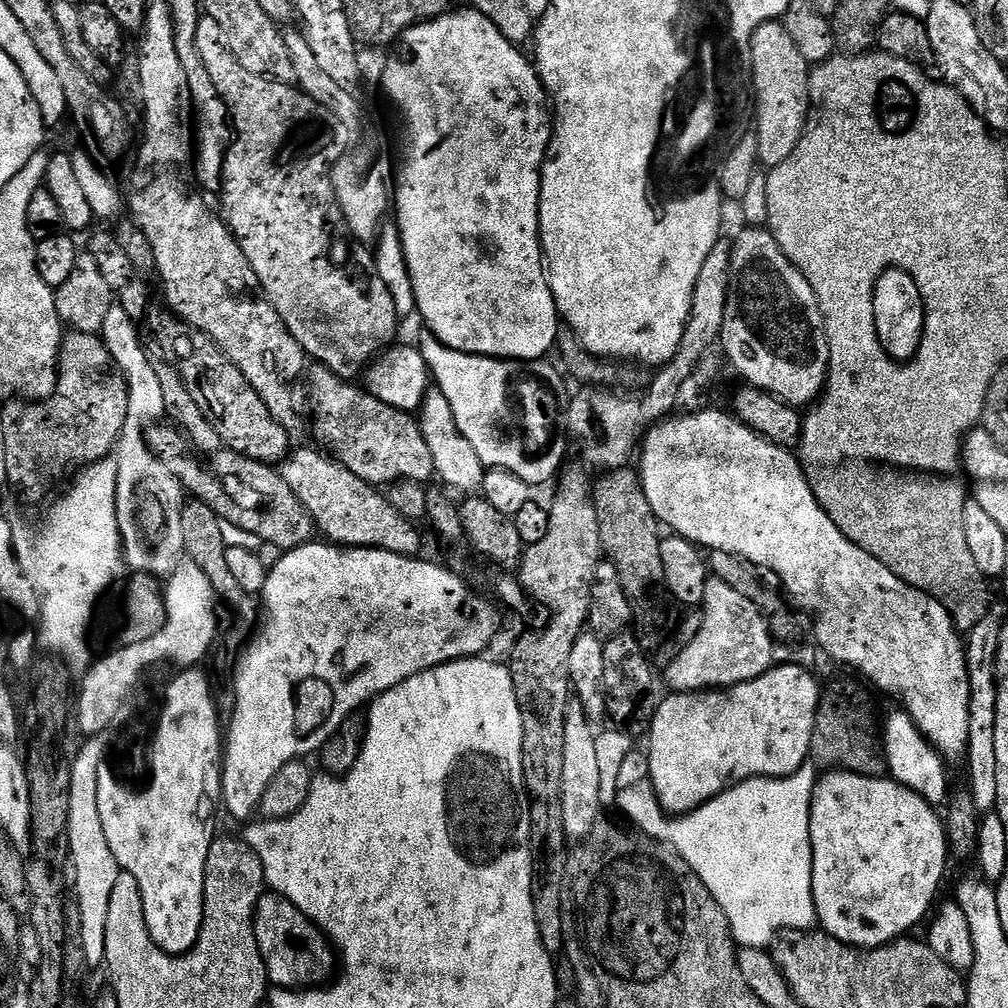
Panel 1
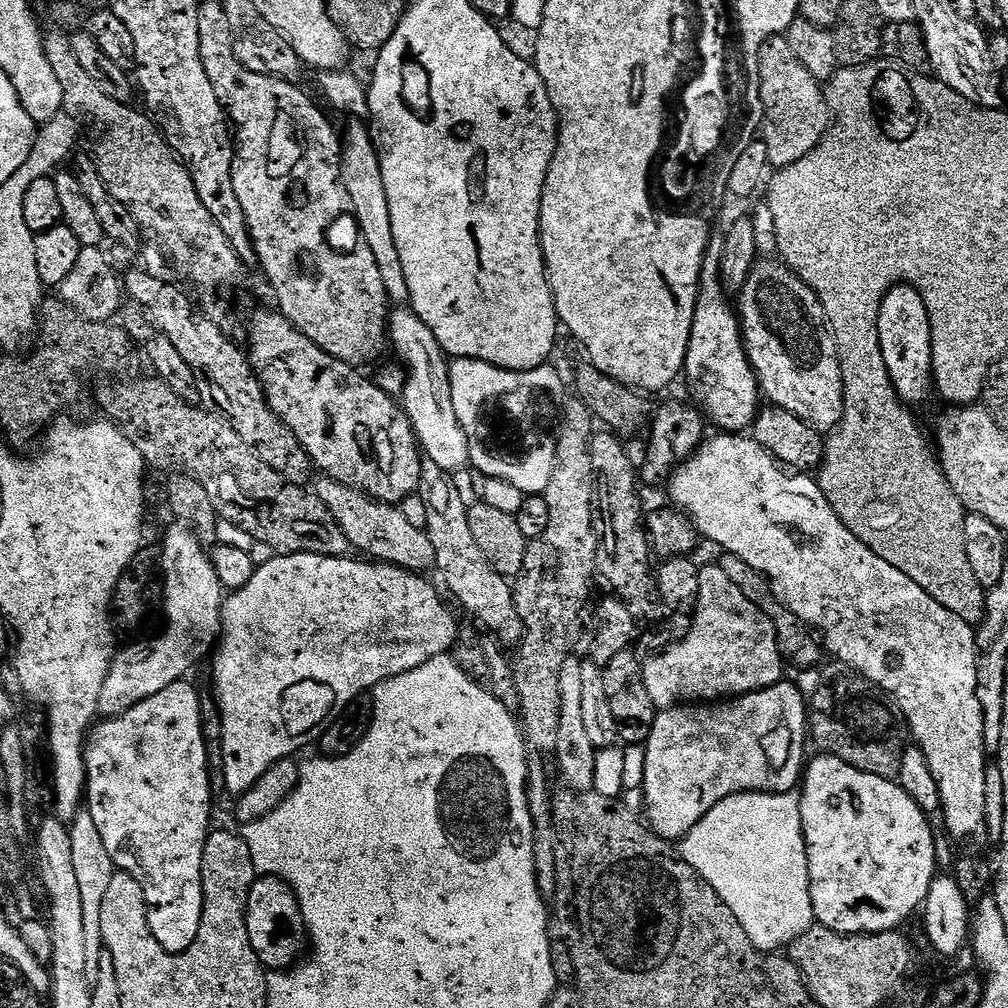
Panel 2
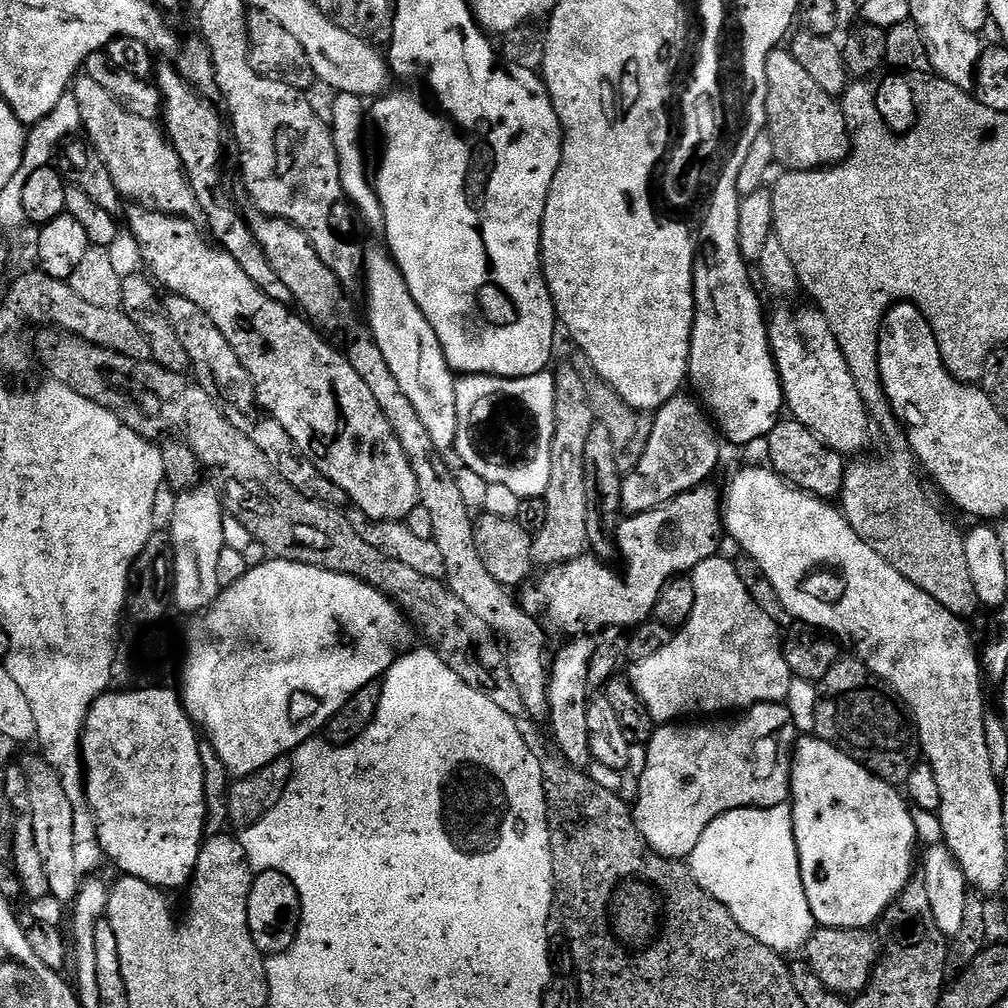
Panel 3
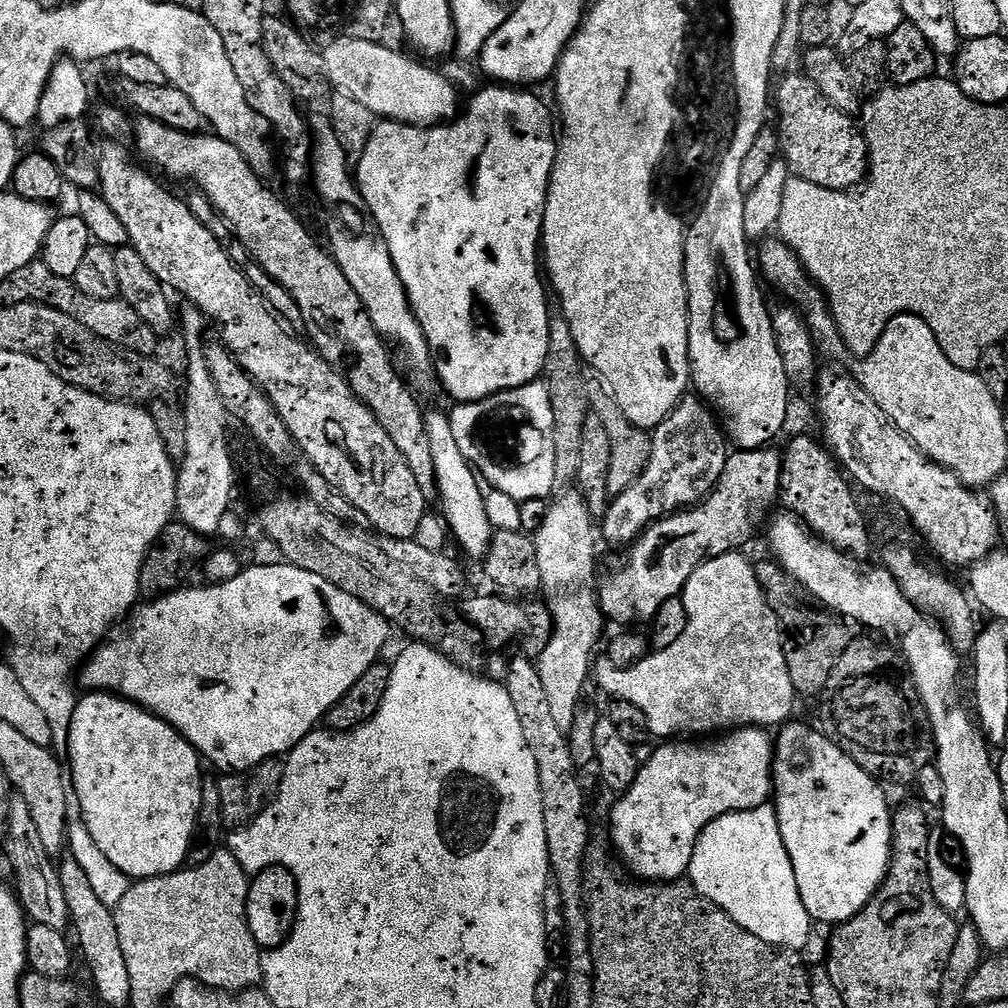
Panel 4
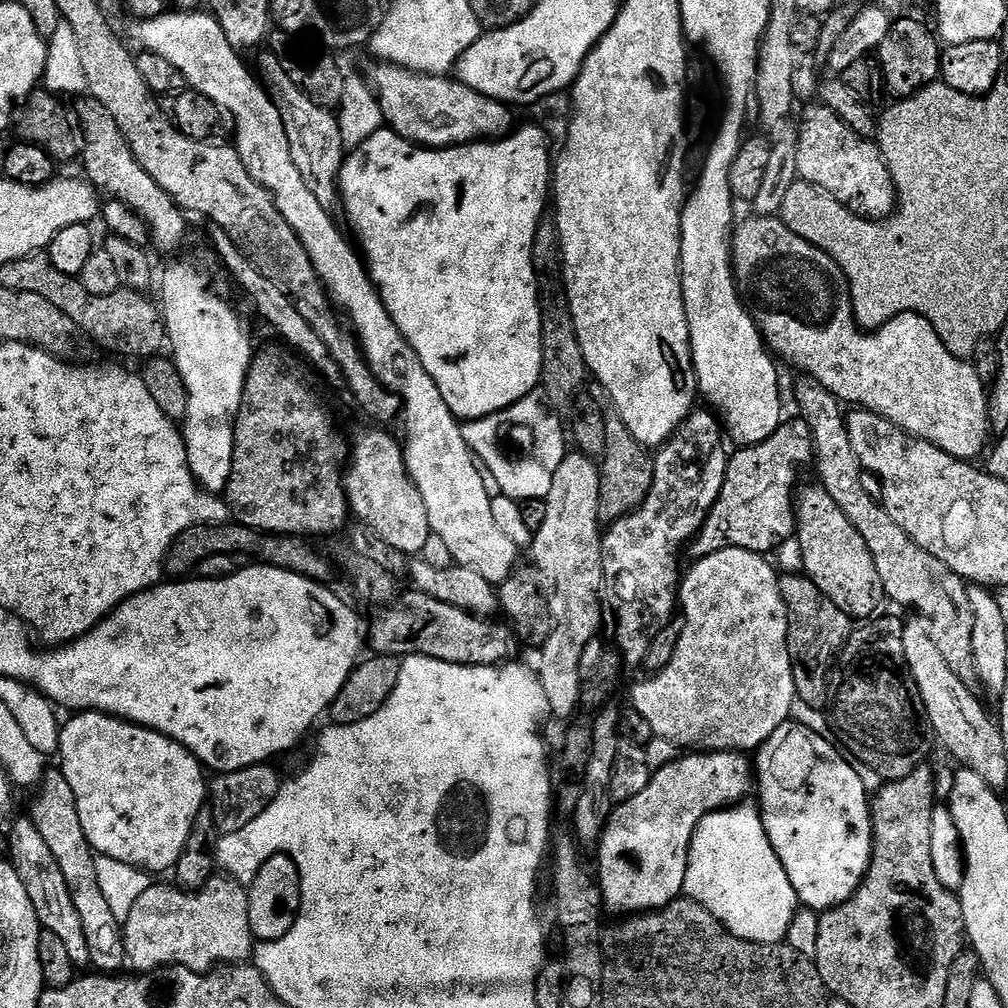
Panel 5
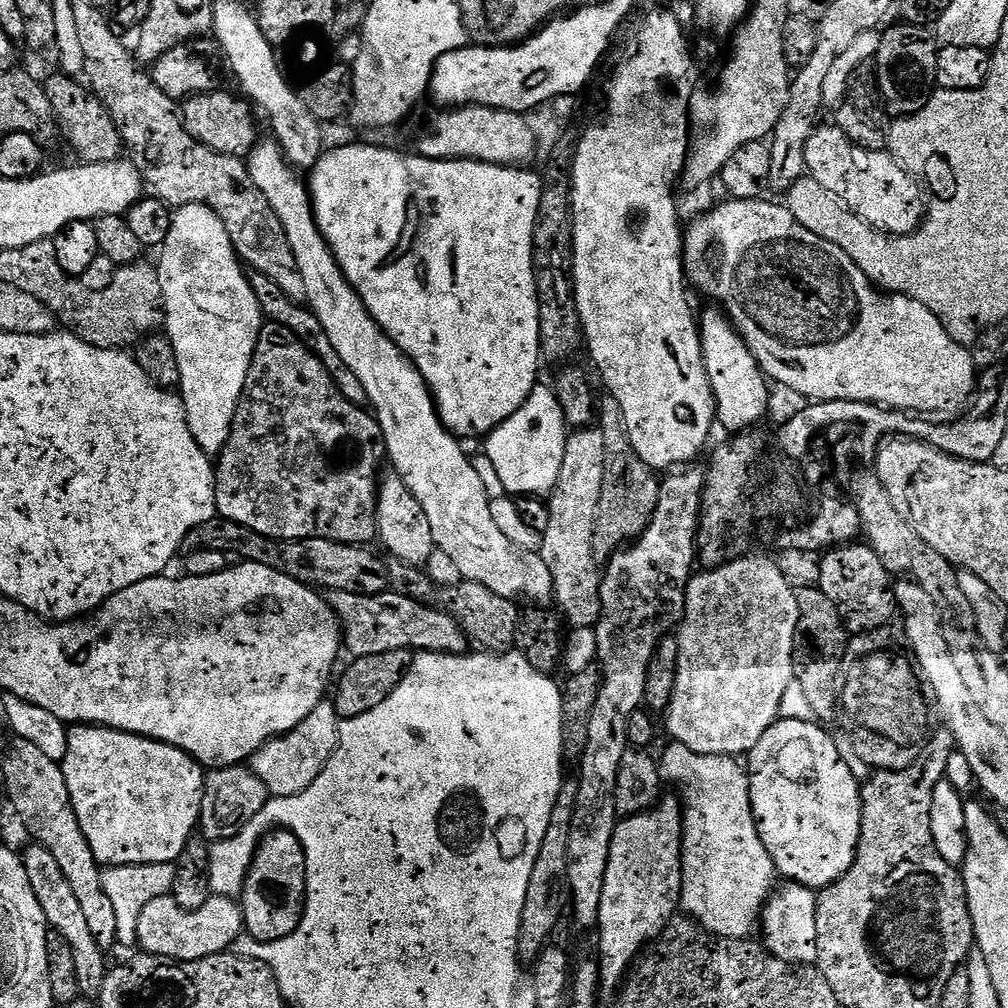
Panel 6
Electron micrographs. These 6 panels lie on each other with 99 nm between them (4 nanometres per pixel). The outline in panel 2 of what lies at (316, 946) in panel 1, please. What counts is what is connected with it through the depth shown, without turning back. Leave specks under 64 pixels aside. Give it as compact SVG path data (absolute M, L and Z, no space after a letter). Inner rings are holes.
M271 874L257 878L250 890L246 930L250 934L250 946L254 946L260 955L260 963L268 970L287 970L293 967L305 955L310 944L308 927L304 924L300 903L296 901L291 886Z

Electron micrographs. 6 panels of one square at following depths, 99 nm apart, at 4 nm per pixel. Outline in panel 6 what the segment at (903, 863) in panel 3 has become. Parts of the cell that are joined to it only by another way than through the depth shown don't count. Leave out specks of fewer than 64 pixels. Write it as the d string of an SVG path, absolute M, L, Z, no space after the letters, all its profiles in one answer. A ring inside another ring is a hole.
M777 719L766 734L758 738L758 746L754 746L746 756L750 802L762 846L766 846L777 873L785 881L813 890L841 880L854 862L860 837L862 787L851 766L844 761L839 746L819 727L823 728L816 722Z

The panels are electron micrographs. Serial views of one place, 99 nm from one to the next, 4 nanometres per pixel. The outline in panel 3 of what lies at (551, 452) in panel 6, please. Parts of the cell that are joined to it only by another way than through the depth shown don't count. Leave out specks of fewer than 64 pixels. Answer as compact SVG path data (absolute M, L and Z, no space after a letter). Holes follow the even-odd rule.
M545 370L533 376L523 376L513 380L505 380L502 376L465 376L461 375L456 382L456 405L458 406L458 434L456 435L455 455L460 455L460 460L476 476L484 479L485 485L497 484L507 486L514 490L521 498L529 496L543 496L544 491L550 486L550 450L554 438L554 375Z

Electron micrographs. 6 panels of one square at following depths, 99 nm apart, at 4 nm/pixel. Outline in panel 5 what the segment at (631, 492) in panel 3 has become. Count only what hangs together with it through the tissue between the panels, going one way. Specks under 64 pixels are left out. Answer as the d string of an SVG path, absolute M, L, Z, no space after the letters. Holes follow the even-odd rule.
M693 410L684 419L675 436L655 453L656 473L644 505L607 525L602 536L604 579L610 596L612 592L616 599L614 648L629 669L643 665L652 636L677 615L680 551L698 536L727 474L730 452L724 449L726 436L721 421L708 412Z

